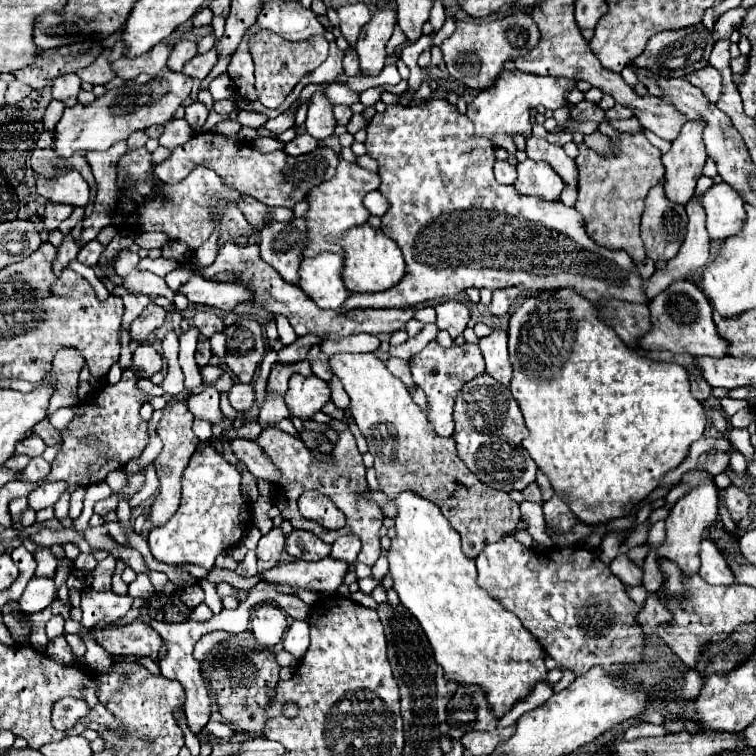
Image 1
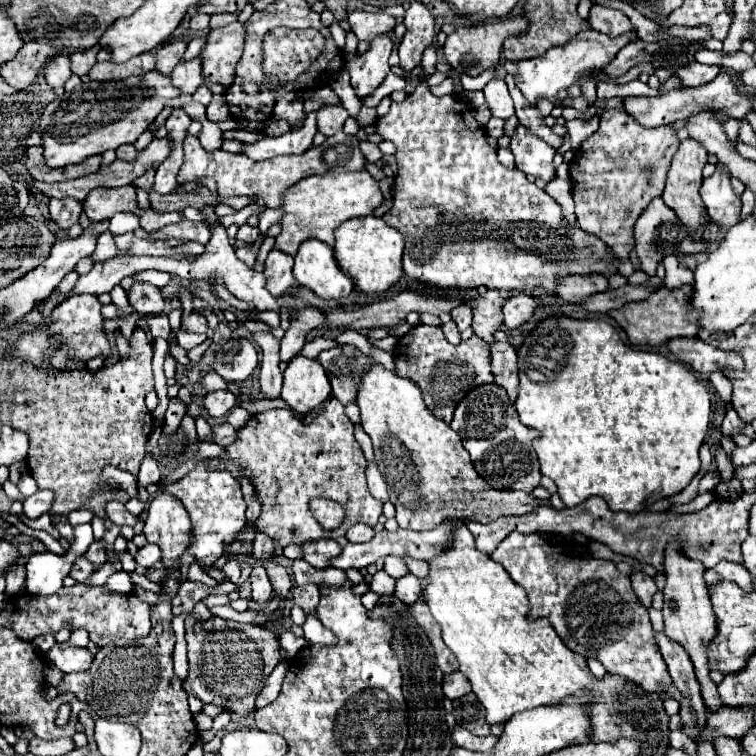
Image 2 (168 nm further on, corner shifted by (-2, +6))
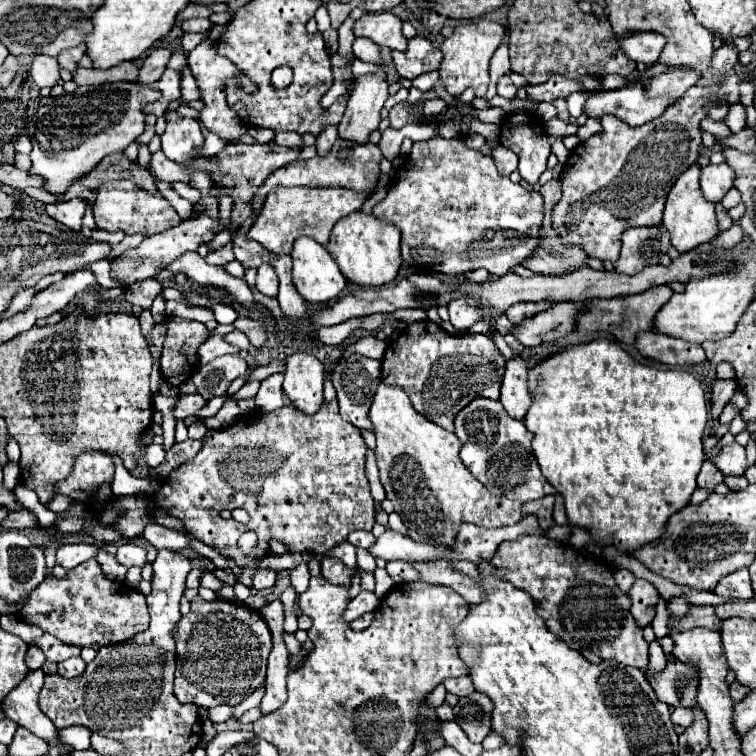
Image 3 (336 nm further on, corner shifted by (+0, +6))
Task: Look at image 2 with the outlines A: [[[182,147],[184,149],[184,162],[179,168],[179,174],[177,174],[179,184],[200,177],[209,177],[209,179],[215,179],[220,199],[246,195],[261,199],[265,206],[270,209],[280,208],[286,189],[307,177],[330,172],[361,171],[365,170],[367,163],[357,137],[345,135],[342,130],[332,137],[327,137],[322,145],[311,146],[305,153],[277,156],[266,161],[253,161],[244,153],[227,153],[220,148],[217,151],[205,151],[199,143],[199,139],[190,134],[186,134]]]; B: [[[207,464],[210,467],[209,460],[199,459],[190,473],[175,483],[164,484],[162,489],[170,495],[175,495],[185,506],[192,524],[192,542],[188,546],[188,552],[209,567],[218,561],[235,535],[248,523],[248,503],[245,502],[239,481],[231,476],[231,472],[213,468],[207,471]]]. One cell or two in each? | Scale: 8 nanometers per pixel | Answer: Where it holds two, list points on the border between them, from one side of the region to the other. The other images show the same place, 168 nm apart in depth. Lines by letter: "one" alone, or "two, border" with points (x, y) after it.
A: one
B: one

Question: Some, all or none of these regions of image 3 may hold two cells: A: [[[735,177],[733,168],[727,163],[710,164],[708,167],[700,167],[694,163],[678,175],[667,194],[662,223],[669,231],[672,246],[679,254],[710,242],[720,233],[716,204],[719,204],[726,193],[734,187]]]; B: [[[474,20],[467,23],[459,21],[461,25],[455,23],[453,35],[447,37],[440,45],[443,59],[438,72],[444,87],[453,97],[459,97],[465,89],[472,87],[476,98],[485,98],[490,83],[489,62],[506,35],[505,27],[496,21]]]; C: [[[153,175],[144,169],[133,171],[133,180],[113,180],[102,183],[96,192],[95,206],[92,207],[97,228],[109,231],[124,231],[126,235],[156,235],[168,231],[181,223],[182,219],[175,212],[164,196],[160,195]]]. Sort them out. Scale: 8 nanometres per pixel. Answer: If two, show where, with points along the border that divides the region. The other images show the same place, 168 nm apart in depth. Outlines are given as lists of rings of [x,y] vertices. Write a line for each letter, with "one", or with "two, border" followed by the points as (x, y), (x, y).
A: two, border (702, 167), (699, 175), (700, 193), (707, 200), (715, 204)
B: one
C: two, border (133, 182), (146, 192), (159, 194)

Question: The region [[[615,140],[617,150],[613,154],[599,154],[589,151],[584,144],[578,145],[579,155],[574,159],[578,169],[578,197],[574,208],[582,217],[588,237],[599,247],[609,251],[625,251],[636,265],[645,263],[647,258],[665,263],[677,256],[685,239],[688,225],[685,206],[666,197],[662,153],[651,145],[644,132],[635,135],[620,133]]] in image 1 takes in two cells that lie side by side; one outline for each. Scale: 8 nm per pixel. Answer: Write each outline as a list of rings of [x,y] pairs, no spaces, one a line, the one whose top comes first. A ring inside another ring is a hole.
[[[644,132],[635,135],[620,133],[615,140],[617,150],[613,154],[599,154],[589,151],[584,144],[578,145],[579,155],[574,159],[578,169],[578,197],[574,208],[582,217],[588,237],[596,245],[609,251],[625,251],[636,265],[641,265],[647,261],[648,255],[640,236],[640,224],[649,190],[662,182],[665,175],[662,153],[651,145]]]
[[[664,182],[657,183],[645,198],[644,211],[640,224],[640,236],[649,259],[667,262],[677,256],[685,239],[688,215],[685,206],[670,201],[665,195]]]

